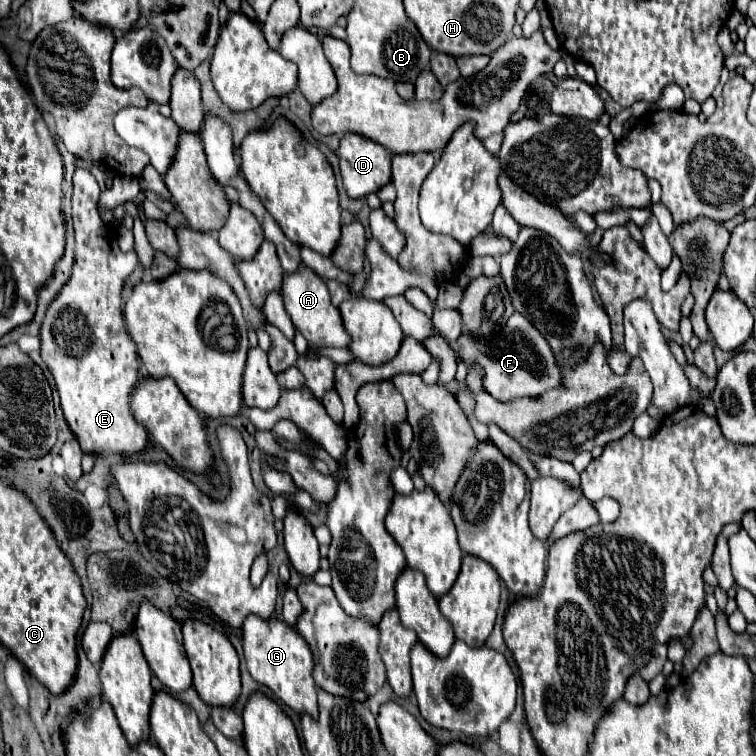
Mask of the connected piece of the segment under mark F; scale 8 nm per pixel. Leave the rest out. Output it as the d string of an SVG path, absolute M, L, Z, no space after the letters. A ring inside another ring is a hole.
M517 311L511 323L507 323L505 329L491 333L491 337L483 339L475 333L461 333L453 343L449 341L449 345L461 363L465 363L467 367L477 363L483 369L483 387L499 401L513 401L517 397L537 397L545 391L561 387L563 375L555 365L555 357L549 343L537 331L537 327Z

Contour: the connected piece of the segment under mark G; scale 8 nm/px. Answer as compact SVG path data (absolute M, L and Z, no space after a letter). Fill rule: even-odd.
M249 615L243 623L243 653L251 677L269 687L287 707L295 713L307 713L319 717L317 711L317 687L313 681L313 655L305 639L281 619L261 619Z

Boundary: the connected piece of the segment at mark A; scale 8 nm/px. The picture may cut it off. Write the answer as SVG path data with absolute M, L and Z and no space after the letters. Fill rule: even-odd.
M301 265L299 271L289 273L283 281L281 297L293 319L295 329L299 333L303 333L303 337L309 341L309 345L315 345L315 347L347 347L349 345L351 339L343 327L339 309L333 307L333 303L329 299L329 289L327 289L325 281L319 275L315 275L311 269L305 269Z

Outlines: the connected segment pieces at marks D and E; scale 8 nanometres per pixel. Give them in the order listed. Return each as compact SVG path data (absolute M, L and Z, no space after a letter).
M345 135L341 139L341 147L337 155L341 165L343 185L349 197L355 197L355 199L367 197L369 193L377 193L381 187L385 187L391 181L391 155L385 147L379 147L379 143L371 143L369 139L359 135Z
M79 165L73 173L73 221L75 221L75 263L71 279L63 285L61 293L53 299L47 309L45 321L41 325L41 357L47 363L57 393L61 397L61 409L69 429L75 433L81 449L85 453L101 453L109 449L113 453L133 455L147 447L147 429L133 417L131 395L139 379L139 355L131 341L125 319L123 319L123 299L121 291L125 279L137 267L135 253L123 253L117 243L117 229L103 223L97 213L99 185L89 167Z

